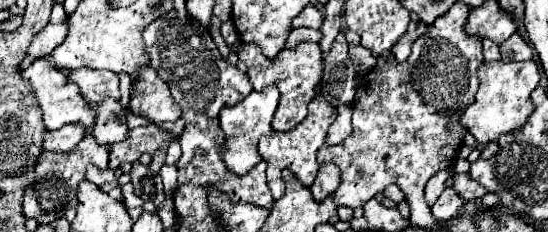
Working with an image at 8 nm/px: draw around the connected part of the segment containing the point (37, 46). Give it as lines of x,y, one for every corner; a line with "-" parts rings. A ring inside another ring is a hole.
49,23
39,35
35,35
35,39
21,63
21,69
27,69
35,59
47,57
57,45
63,43
63,39
65,39
65,23
61,23
61,25

